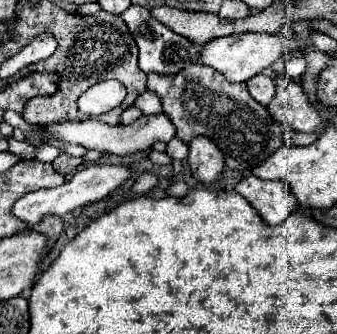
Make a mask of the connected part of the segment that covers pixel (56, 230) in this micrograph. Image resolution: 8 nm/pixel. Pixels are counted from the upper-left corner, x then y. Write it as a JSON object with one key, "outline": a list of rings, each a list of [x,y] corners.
{"outline":[[[47,216],[45,220],[41,220],[37,226],[33,226],[33,230],[43,232],[49,238],[49,244],[53,246],[55,240],[59,238],[61,230],[63,230],[63,220],[59,216]]]}

